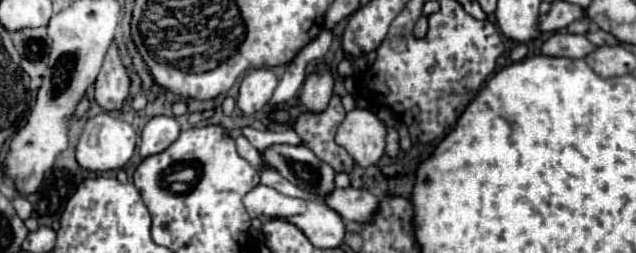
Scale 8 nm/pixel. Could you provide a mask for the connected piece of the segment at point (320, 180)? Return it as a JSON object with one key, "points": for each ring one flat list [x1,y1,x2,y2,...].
{"points":[[273,144,261,154,269,168,277,170,283,178,303,190,317,192,321,198,325,198,335,188,335,170,305,146]]}

